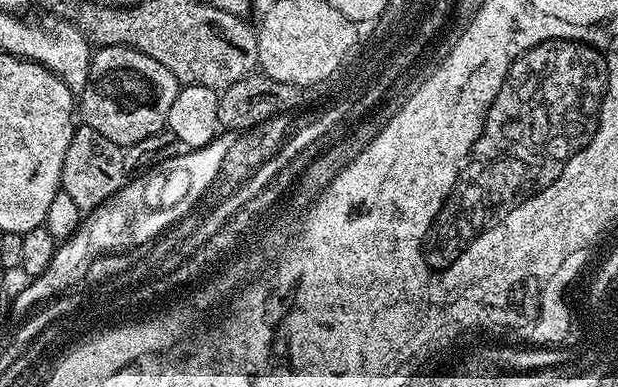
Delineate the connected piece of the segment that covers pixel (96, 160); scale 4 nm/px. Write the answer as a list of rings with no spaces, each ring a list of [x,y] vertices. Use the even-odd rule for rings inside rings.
[[[78,127],[61,160],[60,191],[66,192],[71,202],[75,202],[75,206],[79,206],[82,213],[86,213],[109,200],[124,187],[126,181],[125,154],[122,145],[111,142],[111,138],[103,138],[99,130]]]

